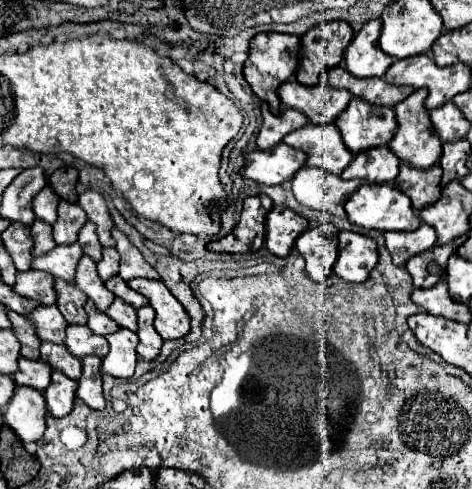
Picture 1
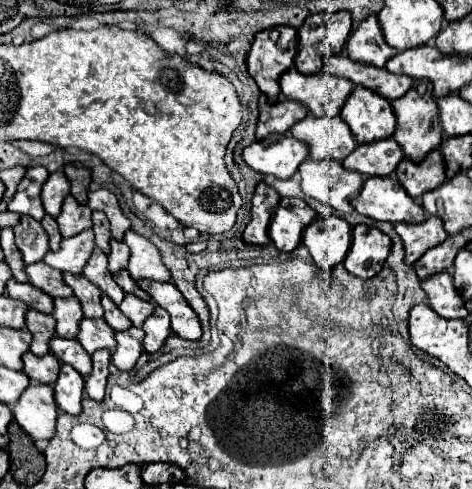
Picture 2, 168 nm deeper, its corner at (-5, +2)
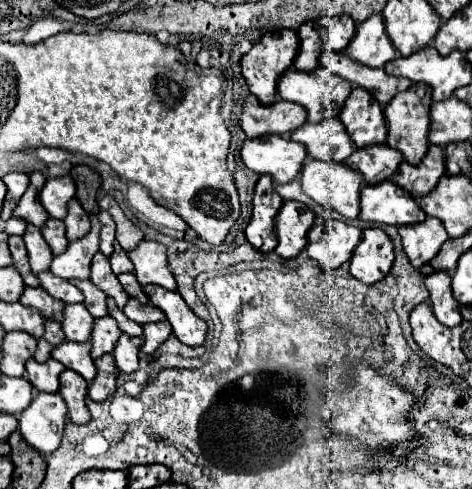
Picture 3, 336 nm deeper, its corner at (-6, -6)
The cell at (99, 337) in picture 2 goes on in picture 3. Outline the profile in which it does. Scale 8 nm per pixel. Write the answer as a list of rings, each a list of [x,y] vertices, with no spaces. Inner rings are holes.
[[[104,316],[104,318],[98,318],[94,322],[94,330],[92,330],[92,336],[90,336],[90,342],[92,342],[92,358],[100,358],[104,354],[110,354],[114,352],[114,346],[120,338],[120,328],[116,326],[116,320],[112,316]]]

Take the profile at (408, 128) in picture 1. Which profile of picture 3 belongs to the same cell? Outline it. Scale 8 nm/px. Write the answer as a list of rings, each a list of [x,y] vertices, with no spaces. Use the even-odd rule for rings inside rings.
[[[424,82],[412,84],[406,92],[394,96],[394,100],[384,108],[386,122],[388,122],[388,140],[386,144],[390,148],[396,148],[404,154],[408,164],[418,164],[422,156],[430,148],[430,106],[432,106],[432,90]]]

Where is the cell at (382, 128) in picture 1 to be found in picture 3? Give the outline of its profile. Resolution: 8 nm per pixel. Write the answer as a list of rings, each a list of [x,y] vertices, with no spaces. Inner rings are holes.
[[[362,88],[352,90],[342,108],[340,120],[358,148],[386,142],[388,126],[384,120],[384,110],[378,100],[374,100],[374,96]]]

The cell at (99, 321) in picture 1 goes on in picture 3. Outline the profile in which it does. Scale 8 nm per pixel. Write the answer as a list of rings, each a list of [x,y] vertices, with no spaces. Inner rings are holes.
[[[108,298],[108,314],[110,314],[112,318],[116,318],[118,328],[120,328],[124,334],[128,334],[128,336],[142,336],[142,326],[138,326],[138,324],[132,322],[132,320],[128,320],[128,318],[124,316],[124,312],[116,308],[116,304],[114,304],[112,298]]]

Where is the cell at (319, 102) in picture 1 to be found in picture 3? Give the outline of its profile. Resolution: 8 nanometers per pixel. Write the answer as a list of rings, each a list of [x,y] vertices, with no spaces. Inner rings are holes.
[[[318,66],[318,70],[314,70],[314,72],[298,72],[298,70],[290,68],[278,80],[278,94],[280,96],[304,96],[304,102],[300,102],[300,98],[282,98],[282,100],[294,100],[296,104],[304,106],[310,122],[322,122],[326,118],[340,116],[342,104],[346,102],[350,92],[352,92],[352,84],[348,80],[334,76],[334,72],[330,72],[328,68],[322,68],[322,66]],[[322,114],[328,114],[328,116],[322,116]]]

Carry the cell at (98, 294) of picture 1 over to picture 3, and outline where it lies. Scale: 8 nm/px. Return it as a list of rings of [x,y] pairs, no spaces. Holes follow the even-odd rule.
[[[98,252],[98,254],[94,256],[94,260],[92,260],[90,280],[92,280],[106,296],[112,296],[112,298],[116,300],[116,306],[118,306],[120,310],[124,308],[128,296],[126,296],[126,292],[122,290],[122,286],[118,284],[118,278],[114,276],[108,258],[106,258],[102,252]]]

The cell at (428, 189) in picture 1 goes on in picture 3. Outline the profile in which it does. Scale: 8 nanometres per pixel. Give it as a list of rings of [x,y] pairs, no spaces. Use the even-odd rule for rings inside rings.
[[[430,146],[428,154],[424,156],[424,160],[420,164],[412,166],[408,162],[402,162],[392,176],[392,182],[398,184],[400,188],[404,188],[414,198],[422,198],[434,190],[434,186],[438,184],[438,180],[444,172],[446,172],[446,168],[444,168],[442,148]]]

